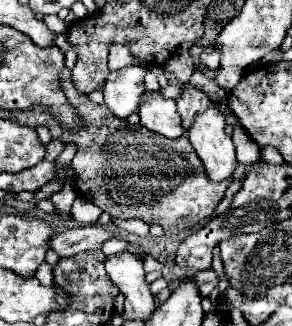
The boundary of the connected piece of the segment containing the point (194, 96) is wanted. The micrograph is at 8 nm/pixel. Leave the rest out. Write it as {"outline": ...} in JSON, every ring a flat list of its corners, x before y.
{"outline":[[183,86,183,96,177,100,177,108,183,118,181,126,185,130,189,130,193,124,193,116,197,116,197,112,203,112,205,108,209,108,209,104,211,104,211,98,205,92,191,88,191,86]]}

